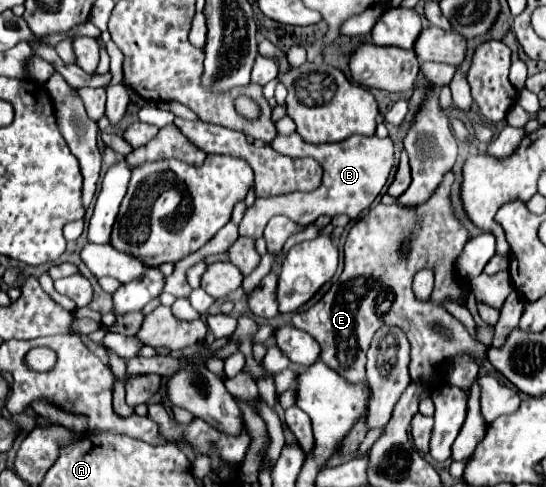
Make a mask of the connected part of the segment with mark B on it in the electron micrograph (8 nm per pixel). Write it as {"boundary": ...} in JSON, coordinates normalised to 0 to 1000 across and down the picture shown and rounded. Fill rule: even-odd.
{"boundary":[[[546,273],[542,277],[509,277],[498,294],[498,306],[505,306],[505,314],[527,318],[527,322],[571,322],[579,326],[590,347],[590,376],[582,388],[568,392],[568,396],[524,396],[524,400],[505,400],[505,405],[473,405],[465,413],[462,425],[454,425],[447,433],[447,446],[440,454],[440,483],[447,487],[462,487],[473,491],[484,478],[487,458],[502,446],[502,441],[524,441],[531,446],[538,458],[546,462],[568,462],[575,458],[586,441],[637,441],[645,454],[656,450],[656,441],[663,433],[670,433],[681,413],[689,409],[689,400],[700,392],[700,384],[707,380],[707,368],[714,359],[714,347],[722,339],[722,302],[718,302],[718,285],[703,281],[696,285],[692,277],[681,281],[637,281],[623,294],[593,294],[593,298],[571,298],[564,290],[557,290]]]}

